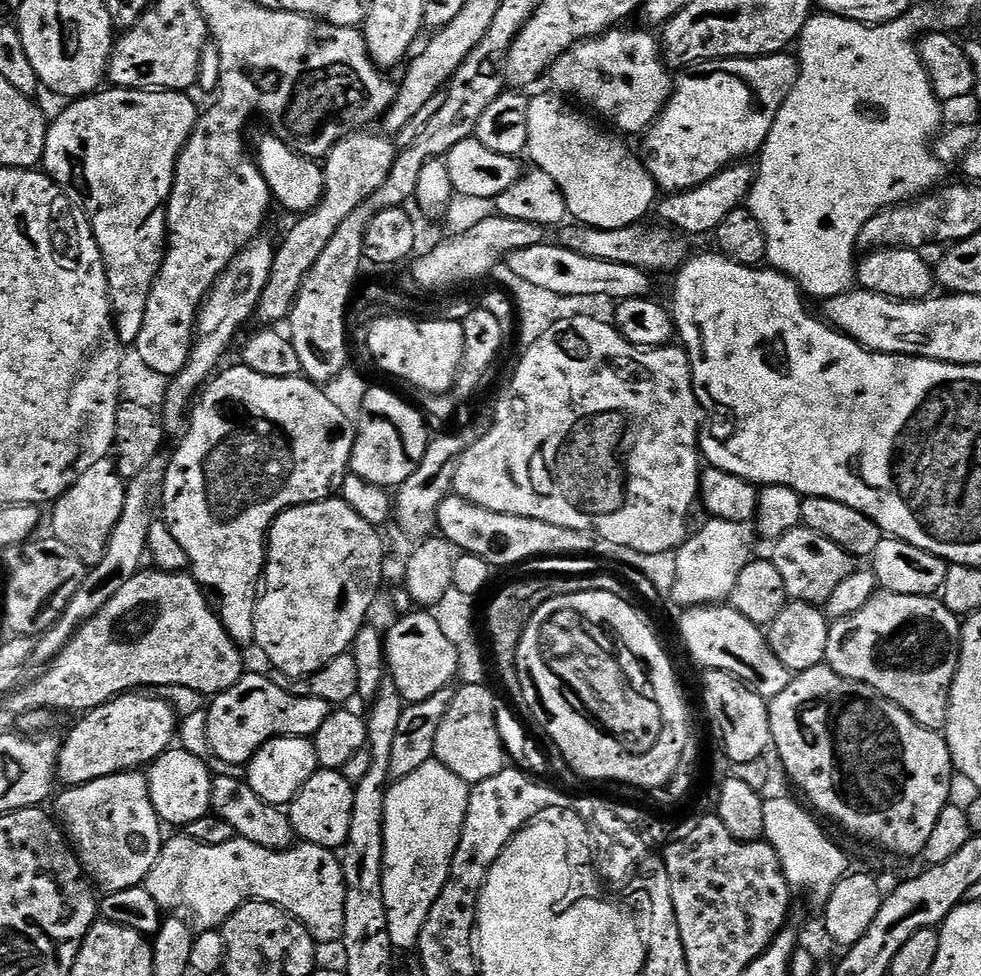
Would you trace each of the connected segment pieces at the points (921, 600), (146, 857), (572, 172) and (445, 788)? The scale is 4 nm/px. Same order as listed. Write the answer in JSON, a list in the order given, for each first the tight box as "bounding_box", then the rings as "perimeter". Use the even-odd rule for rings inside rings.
[{"bounding_box":[824,590,961,729],"perimeter":[[[877,590],[853,616],[831,621],[826,638],[824,663],[843,680],[853,680],[875,690],[883,700],[898,705],[914,722],[927,728],[943,729],[948,722],[948,703],[954,674],[960,661],[961,621],[936,596],[894,594]]]},{"bounding_box":[55,770,162,893],"perimeter":[[[140,770],[115,772],[112,776],[98,778],[94,782],[65,787],[63,791],[60,797],[55,797],[55,815],[67,839],[78,849],[80,862],[91,883],[97,889],[104,888],[105,893],[141,887],[154,862],[158,862],[158,854],[162,847],[162,821],[152,805],[147,775]]]},{"bounding_box":[526,95,658,230],"perimeter":[[[533,95],[528,101],[526,152],[532,155],[533,165],[550,174],[562,190],[569,217],[577,225],[598,230],[618,230],[641,223],[658,200],[656,183],[644,168],[643,159],[615,140],[611,131],[603,132],[582,113],[575,112],[567,99],[551,95]]]},{"bounding_box":[382,758,469,949],"perimeter":[[[435,758],[389,787],[384,811],[382,890],[393,949],[415,949],[420,943],[422,926],[426,926],[430,910],[446,886],[452,859],[458,850],[469,791],[469,784],[458,778],[454,770],[446,770]]]}]

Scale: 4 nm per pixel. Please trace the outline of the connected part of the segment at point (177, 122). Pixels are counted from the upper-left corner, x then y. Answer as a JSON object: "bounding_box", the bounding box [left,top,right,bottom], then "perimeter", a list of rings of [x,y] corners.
{"bounding_box":[42,87,198,345],"perimeter":[[[109,87],[109,92],[97,90],[91,96],[76,98],[69,103],[63,114],[48,126],[48,137],[46,138],[46,150],[42,168],[47,175],[51,176],[61,188],[71,189],[73,193],[84,196],[83,215],[88,217],[88,224],[92,227],[94,238],[100,247],[100,253],[104,259],[104,266],[108,269],[108,294],[112,298],[112,315],[116,321],[116,333],[121,345],[135,345],[138,333],[142,331],[142,318],[146,318],[146,302],[152,289],[152,283],[156,281],[156,275],[160,269],[161,262],[164,261],[164,250],[166,247],[166,237],[168,235],[168,214],[166,205],[168,195],[172,193],[172,183],[176,177],[176,162],[180,157],[180,152],[186,146],[193,129],[196,128],[198,119],[198,108],[191,100],[187,91],[165,92],[163,90],[149,90],[146,88],[117,88]]]}

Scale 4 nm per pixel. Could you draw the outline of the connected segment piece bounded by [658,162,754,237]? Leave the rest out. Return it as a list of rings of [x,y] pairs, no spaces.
[[[737,162],[729,167],[721,168],[716,176],[711,176],[706,183],[699,184],[697,188],[688,188],[685,192],[673,192],[665,195],[658,204],[658,212],[660,208],[660,216],[664,219],[661,221],[689,237],[704,236],[707,232],[708,235],[715,233],[716,228],[722,226],[722,222],[726,222],[726,214],[741,207],[748,199],[754,172],[751,167],[748,169],[746,165],[747,163]]]

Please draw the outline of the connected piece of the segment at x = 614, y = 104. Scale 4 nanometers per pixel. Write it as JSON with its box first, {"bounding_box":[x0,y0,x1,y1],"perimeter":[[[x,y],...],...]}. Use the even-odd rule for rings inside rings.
{"bounding_box":[550,26,674,134],"perimeter":[[[613,26],[563,52],[552,63],[550,77],[557,88],[553,89],[561,97],[589,104],[598,115],[605,116],[613,124],[613,129],[643,134],[668,105],[674,76],[668,73],[670,68],[657,37],[655,40],[648,32],[635,32],[632,28],[624,27],[628,26]]]}

